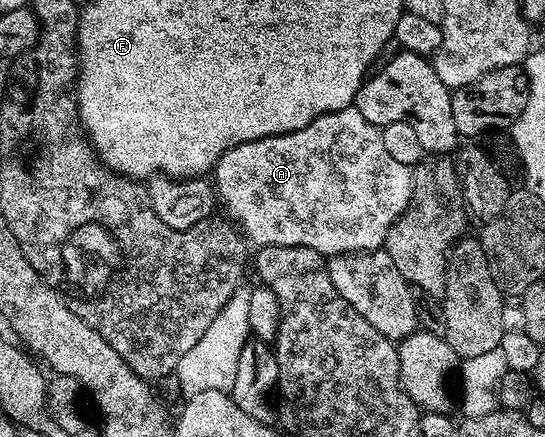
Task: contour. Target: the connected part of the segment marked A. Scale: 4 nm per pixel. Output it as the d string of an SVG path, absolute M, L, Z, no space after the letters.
M349 107L330 111L298 131L230 147L214 170L219 204L228 208L227 216L256 247L310 247L325 258L381 248L390 227L412 202L414 184L411 167L388 150L380 133L377 126L362 119L362 111Z

